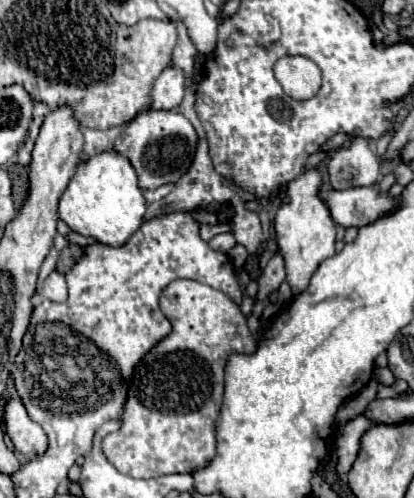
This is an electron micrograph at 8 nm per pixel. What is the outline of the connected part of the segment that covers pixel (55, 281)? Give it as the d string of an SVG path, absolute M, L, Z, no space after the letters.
M52 272L42 288L42 296L52 300L52 302L64 302L66 300L66 280L64 274L60 272Z

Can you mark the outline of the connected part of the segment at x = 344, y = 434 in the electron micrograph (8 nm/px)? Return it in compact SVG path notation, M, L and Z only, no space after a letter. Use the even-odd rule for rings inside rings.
M360 414L358 418L350 420L344 428L340 428L334 436L334 452L338 456L336 462L336 476L342 478L350 472L354 460L358 458L360 452L360 438L364 436L364 432L370 428L370 420Z

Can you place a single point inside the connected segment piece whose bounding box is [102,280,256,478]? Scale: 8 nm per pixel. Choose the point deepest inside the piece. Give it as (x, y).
(169, 424)

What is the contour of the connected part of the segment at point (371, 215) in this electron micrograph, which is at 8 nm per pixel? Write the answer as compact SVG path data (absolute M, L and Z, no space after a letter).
M376 186L370 188L350 188L350 190L322 190L318 194L336 224L350 228L350 226L366 226L380 218L382 214L390 212L396 206L394 196L386 194L380 196Z

